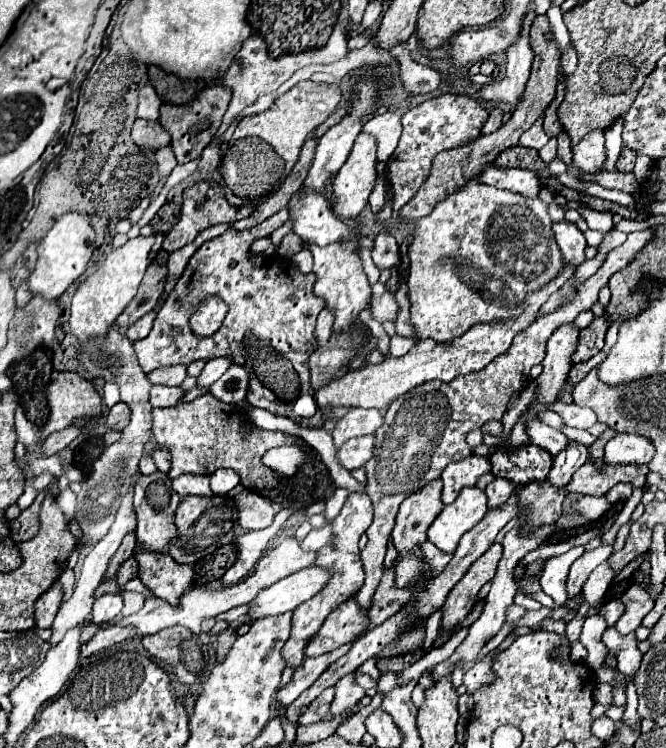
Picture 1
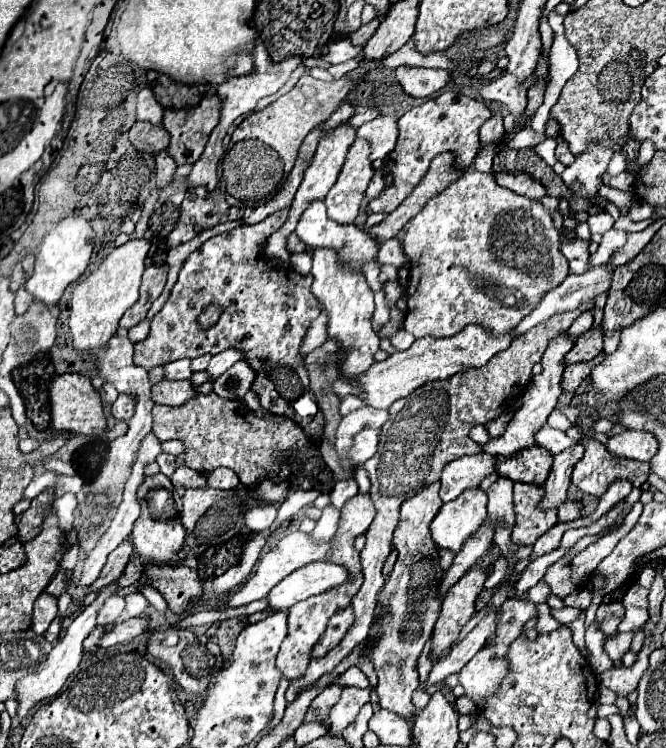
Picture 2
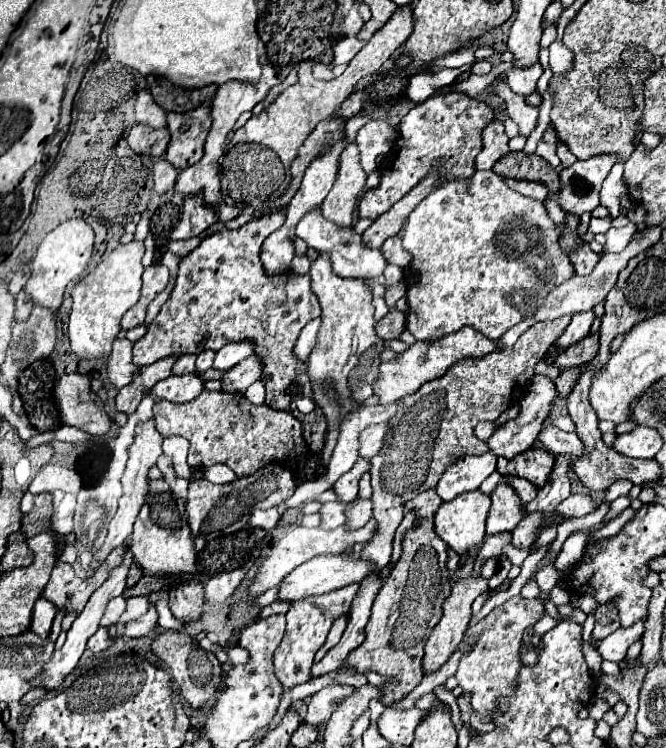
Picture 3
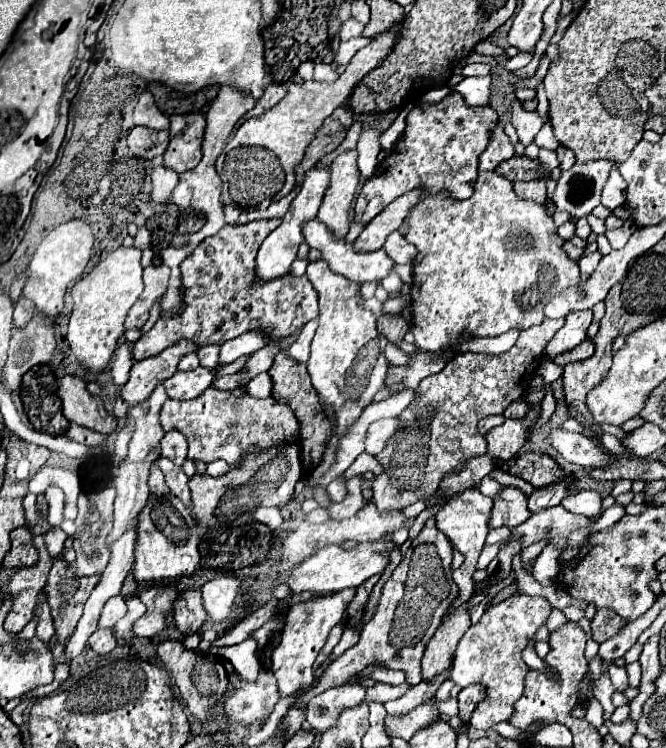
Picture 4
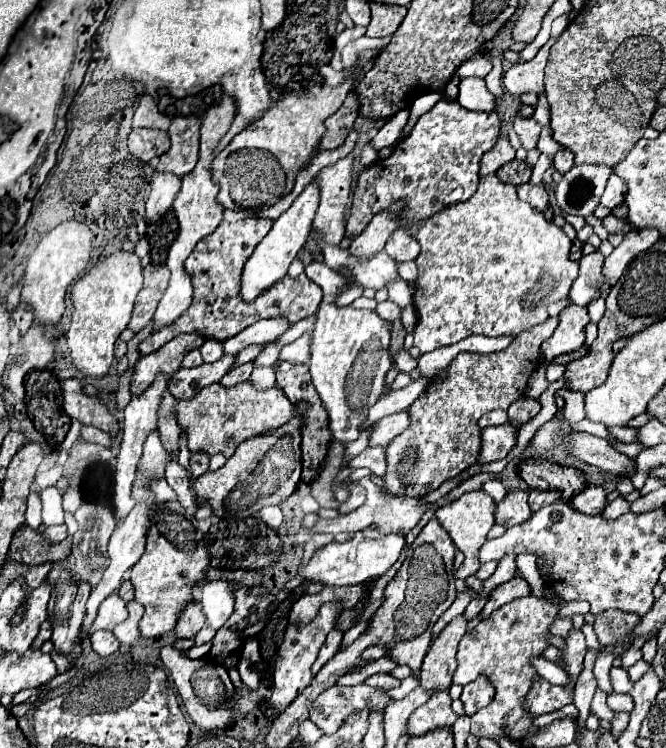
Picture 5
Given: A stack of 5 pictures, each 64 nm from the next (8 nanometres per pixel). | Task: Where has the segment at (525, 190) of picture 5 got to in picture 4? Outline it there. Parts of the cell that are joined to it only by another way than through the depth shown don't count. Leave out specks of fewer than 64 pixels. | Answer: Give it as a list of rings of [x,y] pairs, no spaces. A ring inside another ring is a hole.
[[[532,180],[532,182],[514,182],[514,190],[520,198],[534,200],[538,204],[546,204],[546,184],[544,180]]]

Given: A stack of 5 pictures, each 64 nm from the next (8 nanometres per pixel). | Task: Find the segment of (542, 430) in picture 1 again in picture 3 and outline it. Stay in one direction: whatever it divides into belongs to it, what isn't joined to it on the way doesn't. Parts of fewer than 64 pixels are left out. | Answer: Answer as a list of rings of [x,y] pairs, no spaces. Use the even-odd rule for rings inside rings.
[[[548,426],[540,434],[540,440],[546,446],[546,450],[552,452],[554,456],[560,454],[570,456],[570,464],[574,464],[582,456],[582,440],[578,438],[578,434],[568,434],[556,426]]]

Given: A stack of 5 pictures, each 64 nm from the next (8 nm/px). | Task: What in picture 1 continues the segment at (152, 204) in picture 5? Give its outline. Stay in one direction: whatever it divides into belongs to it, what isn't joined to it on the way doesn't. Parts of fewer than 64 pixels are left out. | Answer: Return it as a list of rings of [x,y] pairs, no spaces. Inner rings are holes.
[[[170,146],[156,150],[156,164],[158,164],[158,174],[160,174],[162,178],[166,178],[166,176],[174,170],[174,166],[176,166],[176,158],[174,158]]]

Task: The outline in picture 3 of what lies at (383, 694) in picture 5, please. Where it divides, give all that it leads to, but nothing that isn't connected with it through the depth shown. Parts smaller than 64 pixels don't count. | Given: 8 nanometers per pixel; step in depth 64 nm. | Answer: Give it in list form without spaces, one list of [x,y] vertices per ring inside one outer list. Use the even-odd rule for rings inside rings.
[[[326,686],[320,692],[312,694],[308,702],[306,722],[316,728],[322,728],[334,714],[334,710],[338,710],[342,700],[348,698],[352,692],[354,686]]]

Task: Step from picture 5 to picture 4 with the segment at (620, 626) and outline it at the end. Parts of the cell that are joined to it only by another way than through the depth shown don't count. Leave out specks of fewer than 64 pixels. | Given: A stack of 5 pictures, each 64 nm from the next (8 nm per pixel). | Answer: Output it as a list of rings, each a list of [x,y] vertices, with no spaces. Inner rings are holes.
[[[602,608],[596,612],[596,616],[592,618],[592,638],[602,644],[606,642],[608,638],[616,636],[622,628],[626,626],[624,618],[618,616],[614,610],[610,608]]]

